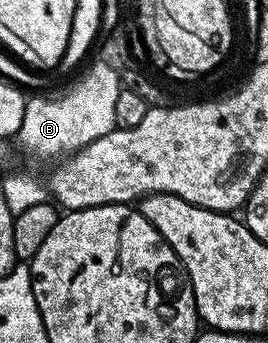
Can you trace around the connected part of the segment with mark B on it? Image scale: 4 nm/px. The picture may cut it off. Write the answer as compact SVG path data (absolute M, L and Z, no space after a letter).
M96 61L96 64L69 89L65 95L56 95L51 99L48 95L36 95L27 100L24 105L24 116L18 142L20 147L28 155L33 155L36 159L54 159L75 155L82 150L90 141L98 141L98 137L106 137L106 133L116 130L115 107L118 106L118 93L122 90L119 70L108 62Z

